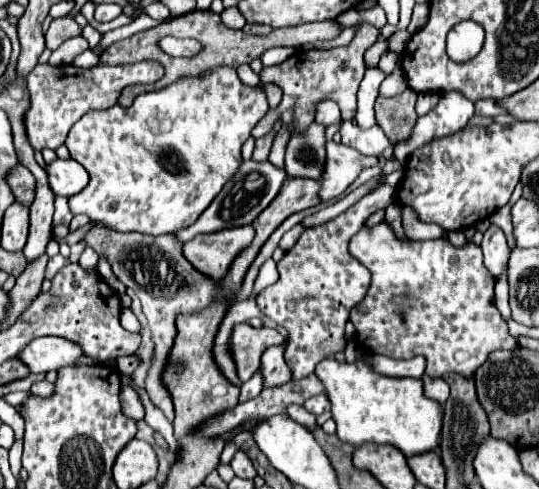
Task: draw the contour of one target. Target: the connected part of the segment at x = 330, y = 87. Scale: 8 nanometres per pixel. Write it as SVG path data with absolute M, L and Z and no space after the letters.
M359 21L355 33L357 35L345 47L335 47L335 49L327 49L327 51L321 51L321 49L299 51L299 53L291 55L287 61L283 61L281 65L265 67L261 71L261 75L259 75L261 83L279 85L283 91L283 99L277 109L269 109L267 115L255 125L255 129L253 129L255 139L265 137L271 131L273 121L277 121L277 119L283 119L283 123L291 127L291 133L301 133L303 129L307 129L313 123L315 105L329 97L339 97L339 107L351 107L351 119L355 117L357 91L359 91L359 83L365 75L363 53L377 41L379 29L367 21Z

